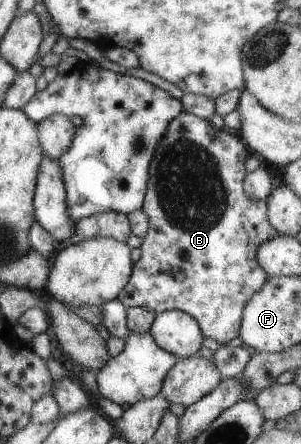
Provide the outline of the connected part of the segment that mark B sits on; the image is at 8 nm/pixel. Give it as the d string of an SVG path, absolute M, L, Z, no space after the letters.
M186 111L180 113L178 117L175 117L170 121L170 125L166 127L166 135L162 137L162 141L158 141L158 146L154 149L154 157L150 161L150 169L148 169L148 185L145 193L143 210L149 219L149 228L146 237L144 237L142 244L140 245L141 257L138 261L133 263L133 271L130 279L127 281L124 289L120 291L118 299L124 307L143 307L154 313L159 314L166 310L180 310L188 313L194 317L200 324L202 335L205 338L210 337L224 345L231 339L239 337L241 328L242 311L246 301L258 291L262 289L262 285L268 281L269 275L258 265L256 261L256 253L258 247L268 241L272 237L276 237L279 231L276 231L268 219L268 206L267 200L250 199L246 197L244 193L244 178L246 177L246 169L244 163L246 158L250 155L250 149L244 142L242 137L236 137L232 133L222 131L221 128L216 128L208 120L196 117L194 114Z

